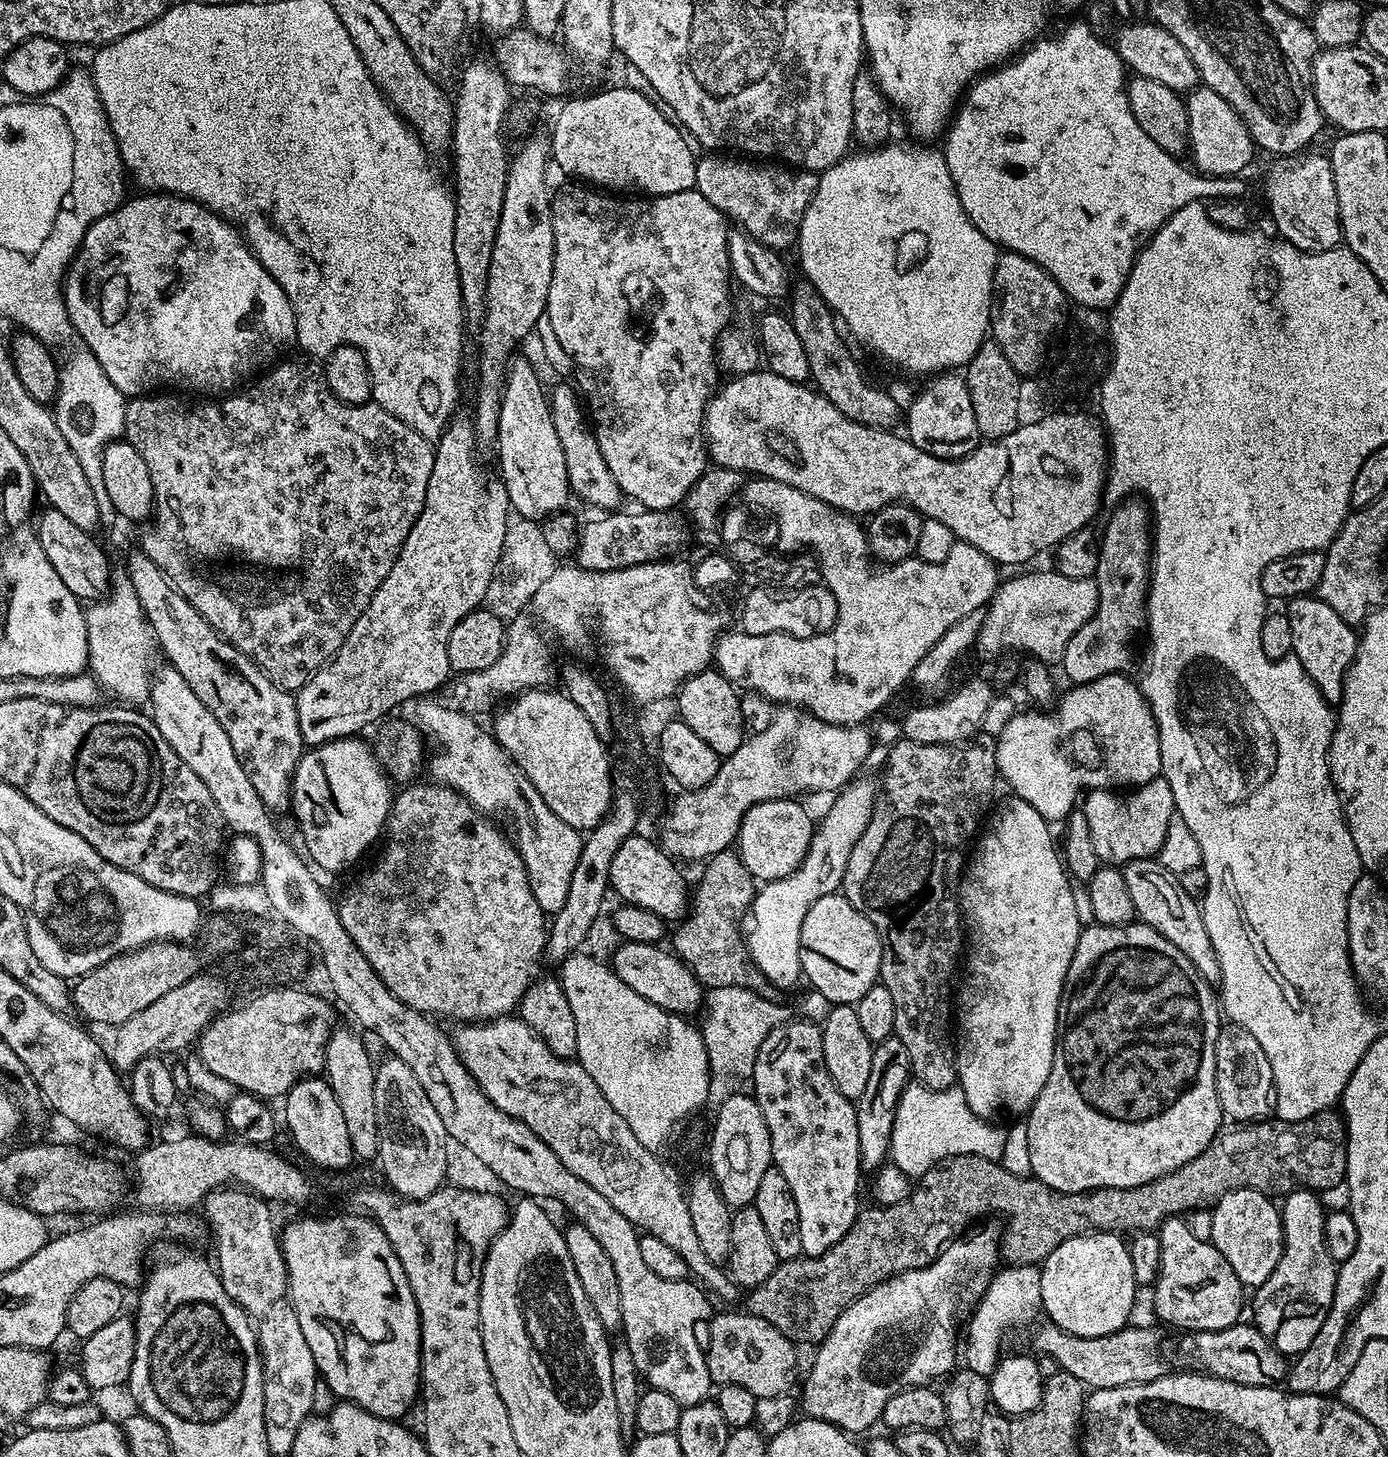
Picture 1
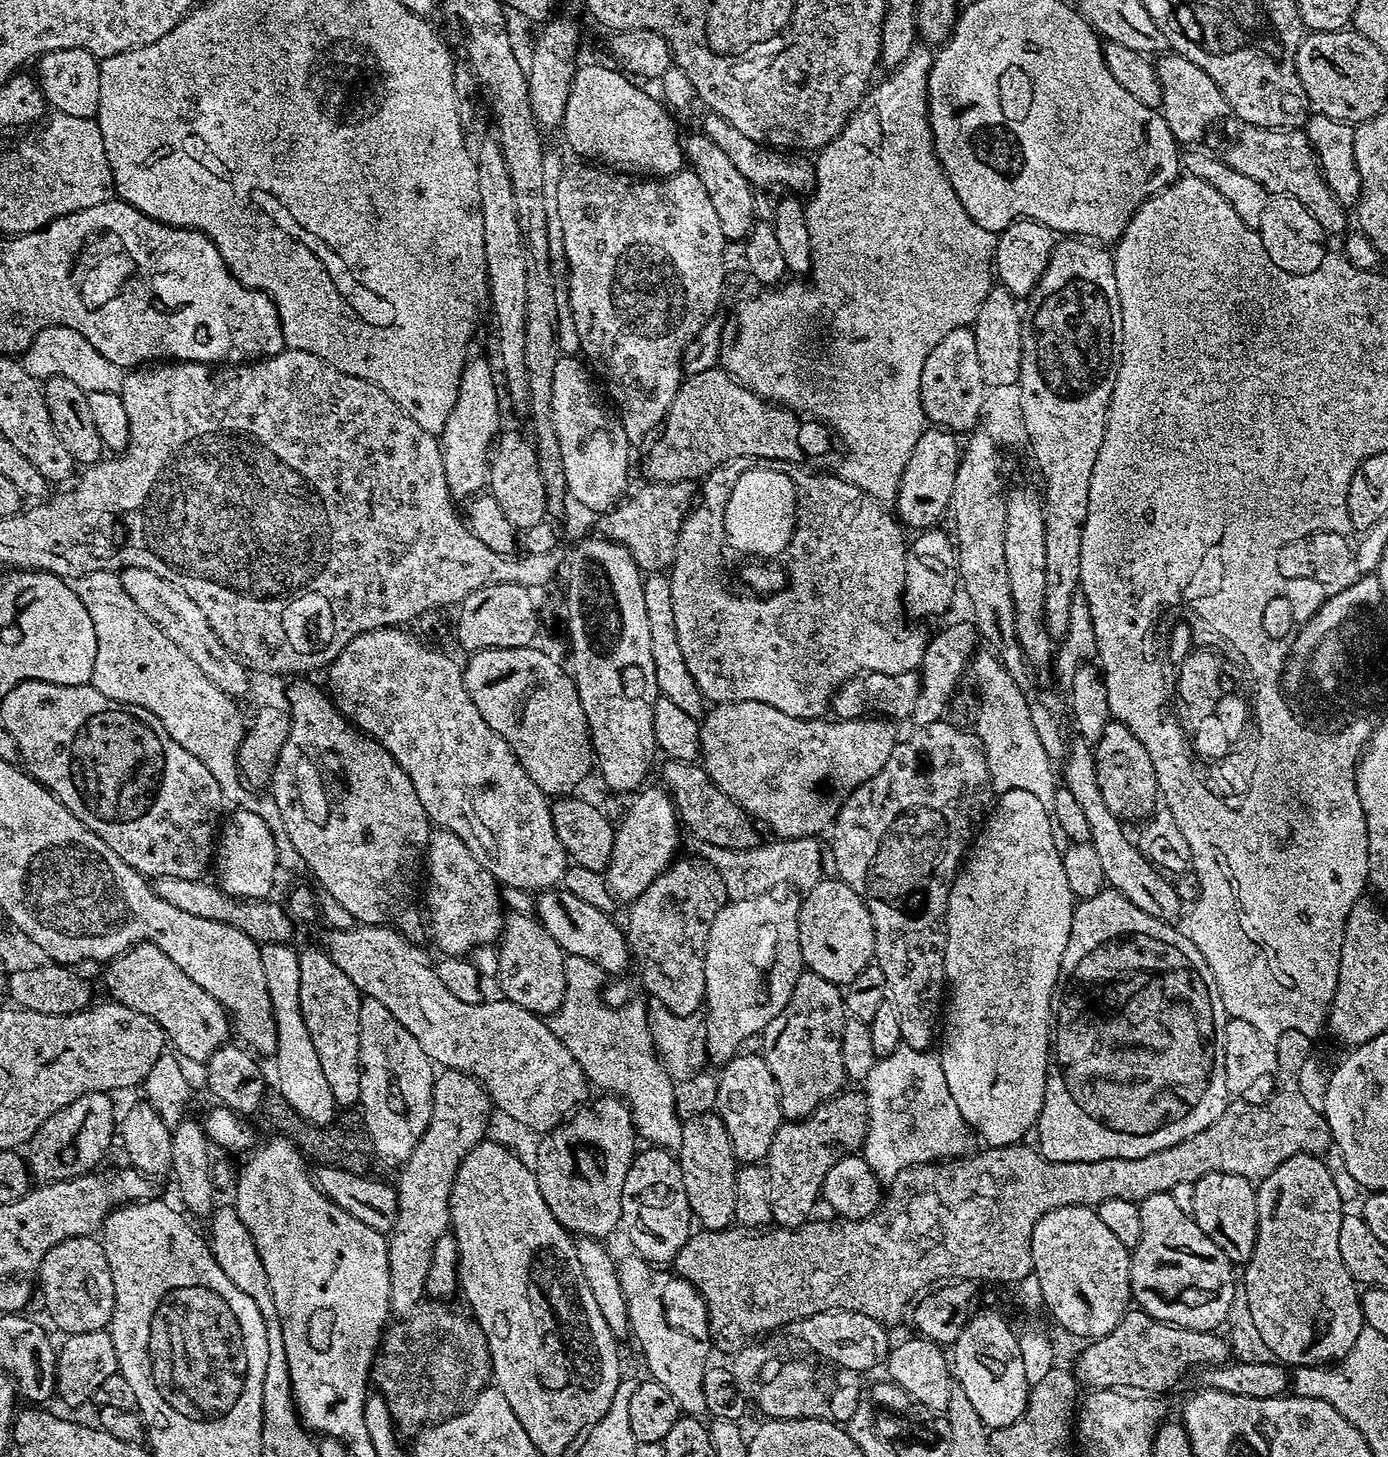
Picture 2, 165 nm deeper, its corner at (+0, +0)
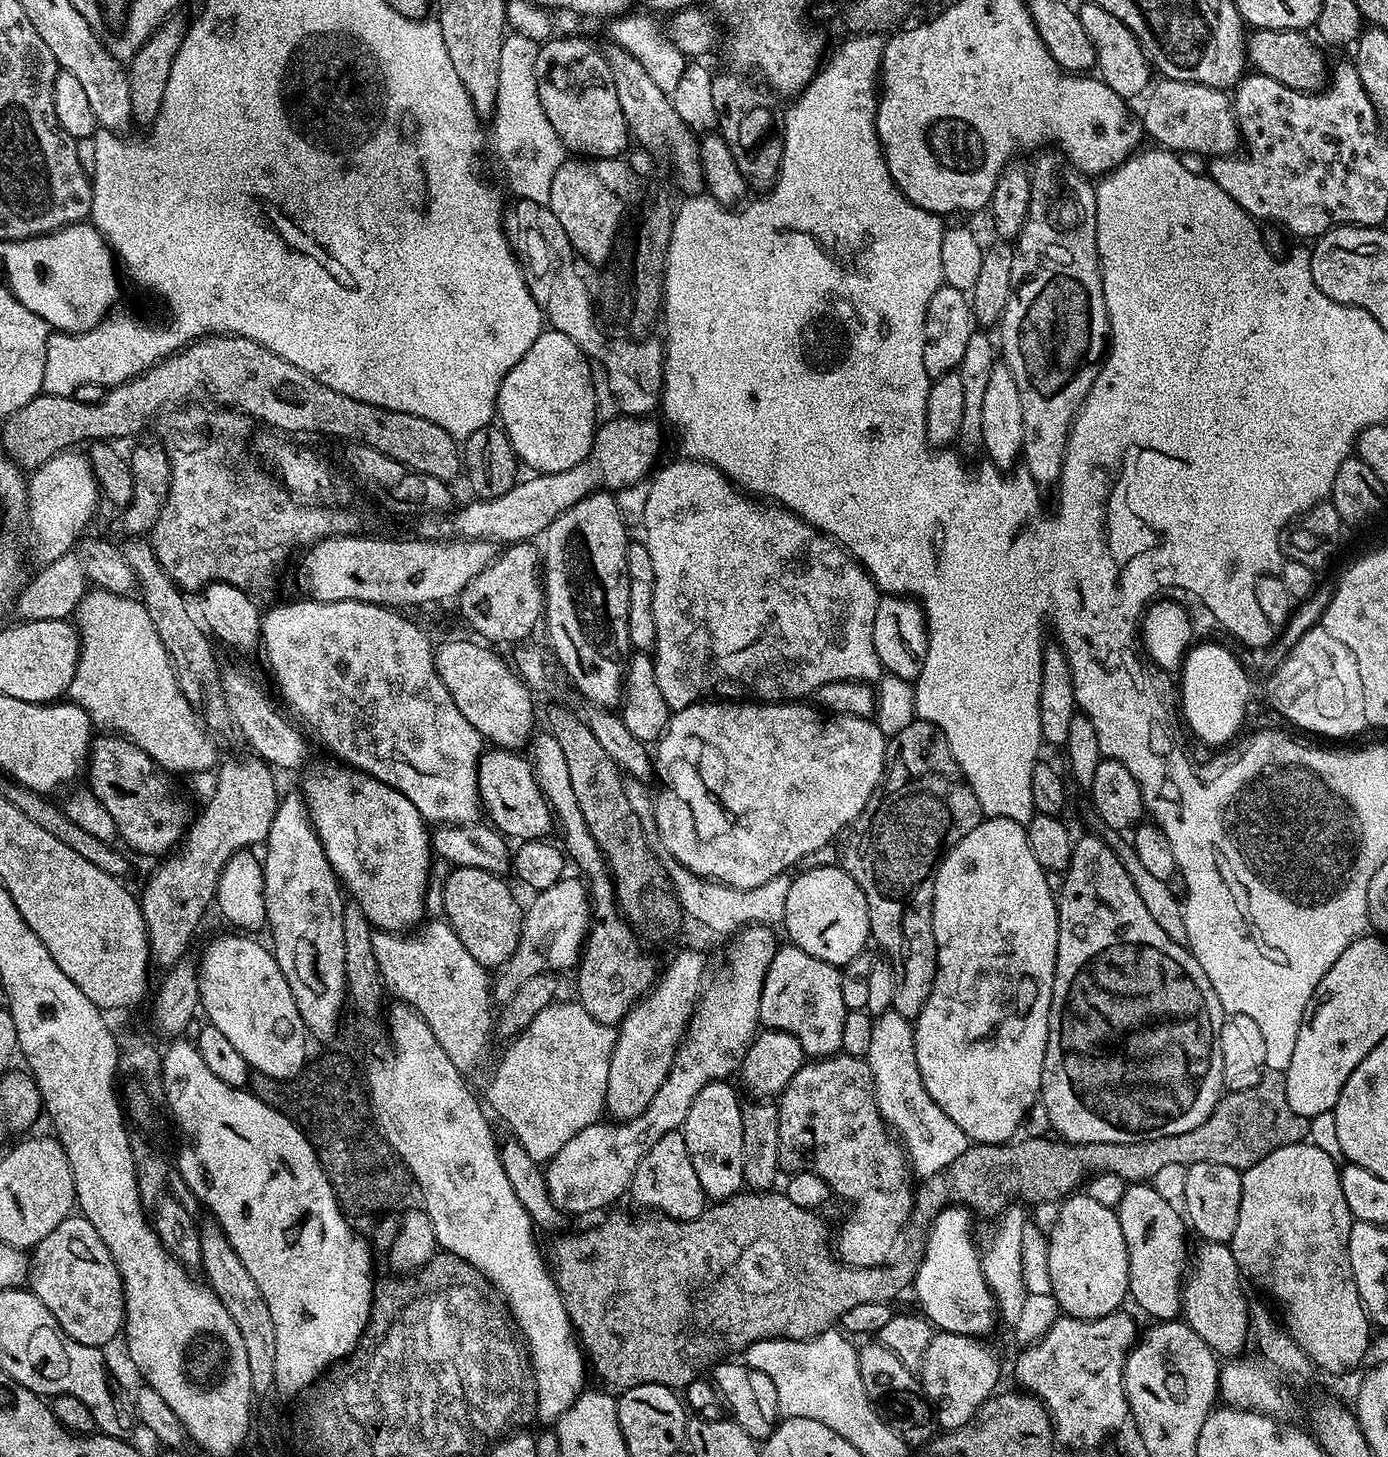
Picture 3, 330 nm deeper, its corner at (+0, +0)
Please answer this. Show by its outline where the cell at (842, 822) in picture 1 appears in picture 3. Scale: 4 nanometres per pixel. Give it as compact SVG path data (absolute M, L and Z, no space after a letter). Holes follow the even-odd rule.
M763 924L744 926L735 933L732 945L728 948L728 961L724 969L716 976L716 981L709 983L703 989L700 1002L689 1021L686 1037L681 1043L670 1074L662 1086L658 1086L658 1094L650 1101L650 1106L638 1114L638 1118L623 1122L597 1122L578 1130L562 1150L552 1160L547 1161L546 1175L550 1198L569 1217L584 1216L587 1212L596 1212L607 1204L612 1204L620 1195L627 1193L632 1187L634 1170L638 1170L638 1162L650 1154L650 1150L663 1136L683 1129L686 1114L690 1114L690 1106L698 1098L704 1086L716 1080L727 1081L731 1072L735 1073L744 1062L748 1047L758 1035L760 1023L760 999L764 979L770 970L770 964L778 949L778 942L771 927Z

